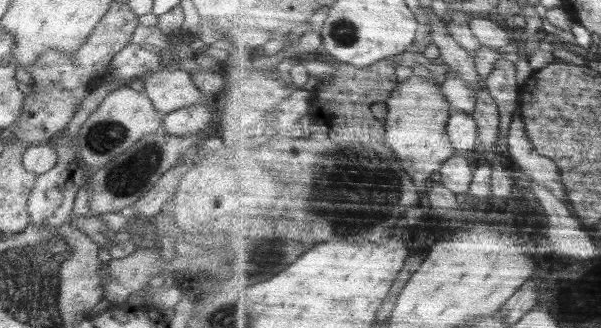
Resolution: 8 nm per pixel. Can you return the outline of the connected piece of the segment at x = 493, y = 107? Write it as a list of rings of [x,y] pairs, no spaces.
[[[487,85],[479,94],[477,109],[473,115],[480,125],[479,148],[489,151],[496,147],[500,135],[500,111]]]

